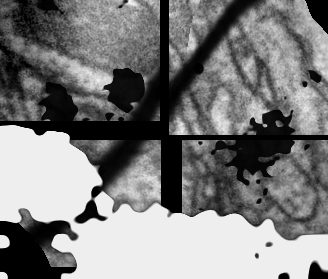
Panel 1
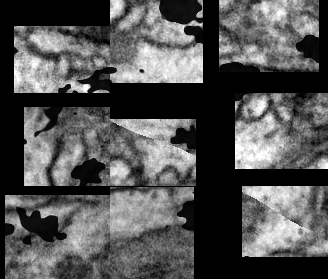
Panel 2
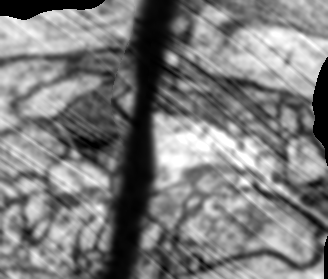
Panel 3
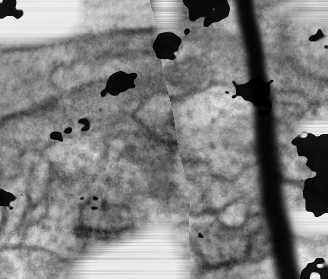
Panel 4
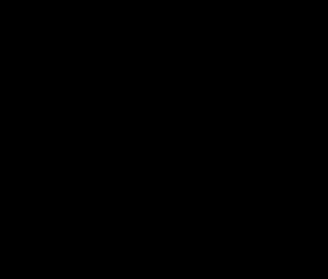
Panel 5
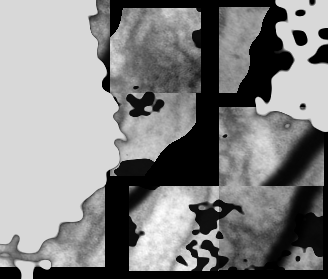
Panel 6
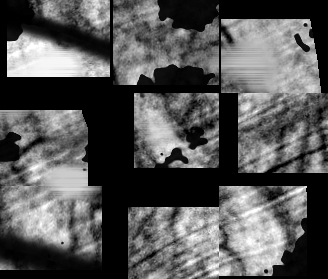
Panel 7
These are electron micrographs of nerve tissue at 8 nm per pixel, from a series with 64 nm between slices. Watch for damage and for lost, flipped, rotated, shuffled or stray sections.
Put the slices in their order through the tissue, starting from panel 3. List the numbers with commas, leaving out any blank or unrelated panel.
3, 4, 7, 2, 6, 1

